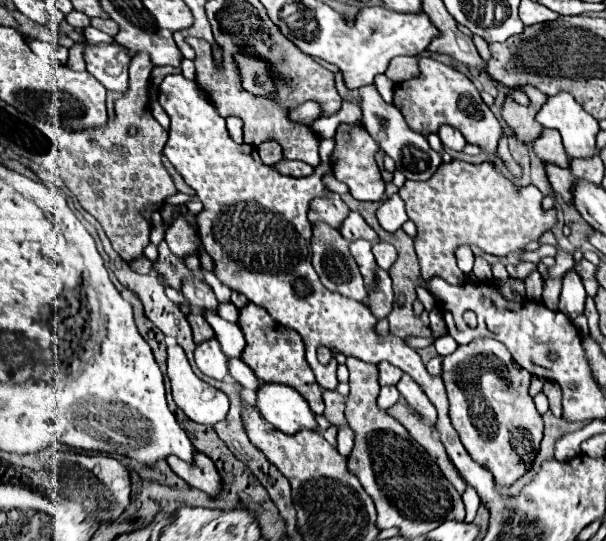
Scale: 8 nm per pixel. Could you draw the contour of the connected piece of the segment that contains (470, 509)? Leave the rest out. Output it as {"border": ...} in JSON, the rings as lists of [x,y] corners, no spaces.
{"border":[[[466,486],[464,494],[462,494],[462,500],[464,500],[464,506],[466,506],[466,522],[472,522],[474,516],[476,516],[476,510],[478,510],[478,504],[480,504],[480,496],[474,488]]]}

